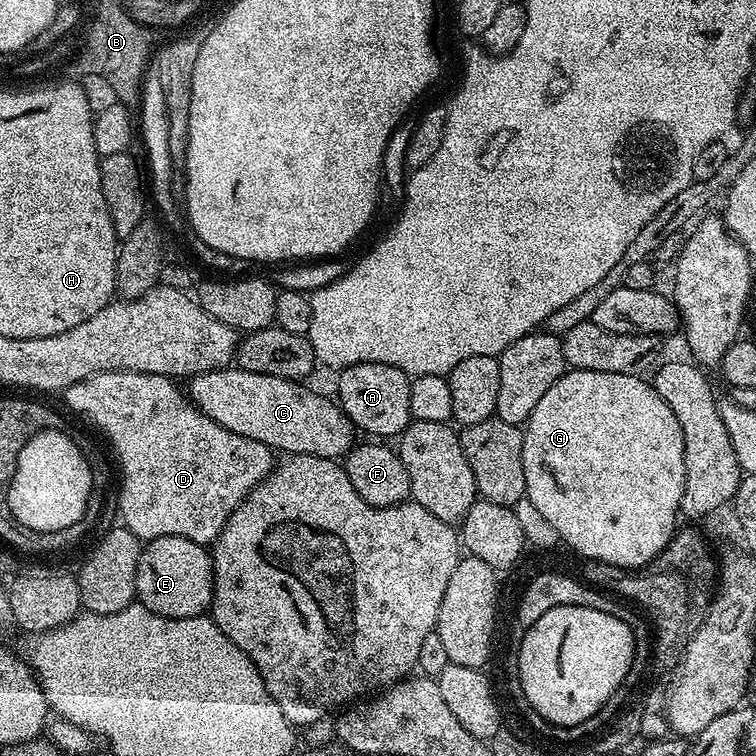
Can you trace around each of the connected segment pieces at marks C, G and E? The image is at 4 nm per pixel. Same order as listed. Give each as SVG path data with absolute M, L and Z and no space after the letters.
M229 366L193 376L189 384L192 385L187 385L187 395L192 403L202 410L202 414L214 418L218 426L226 426L226 430L234 430L234 434L242 434L248 440L262 442L277 453L310 454L318 458L336 460L347 456L353 447L354 425L344 413L344 409L335 399L327 400L322 393L307 388L309 386L307 383L274 378L270 374L254 374L250 370Z
M568 370L564 377L550 390L546 390L538 406L534 406L534 414L530 414L528 423L523 425L524 445L522 446L522 466L526 474L526 486L528 491L526 498L534 502L535 508L542 513L542 518L554 526L557 537L564 540L580 556L588 560L597 560L600 564L613 564L616 568L628 568L624 570L639 570L645 564L651 564L660 551L672 541L678 525L676 520L680 516L680 503L684 493L686 482L686 458L682 446L682 426L678 426L678 418L674 418L670 406L658 398L651 383L640 376L627 376L626 374L606 374L598 370Z
M163 536L143 545L136 575L136 600L154 614L181 620L203 616L212 607L212 553L190 538Z

